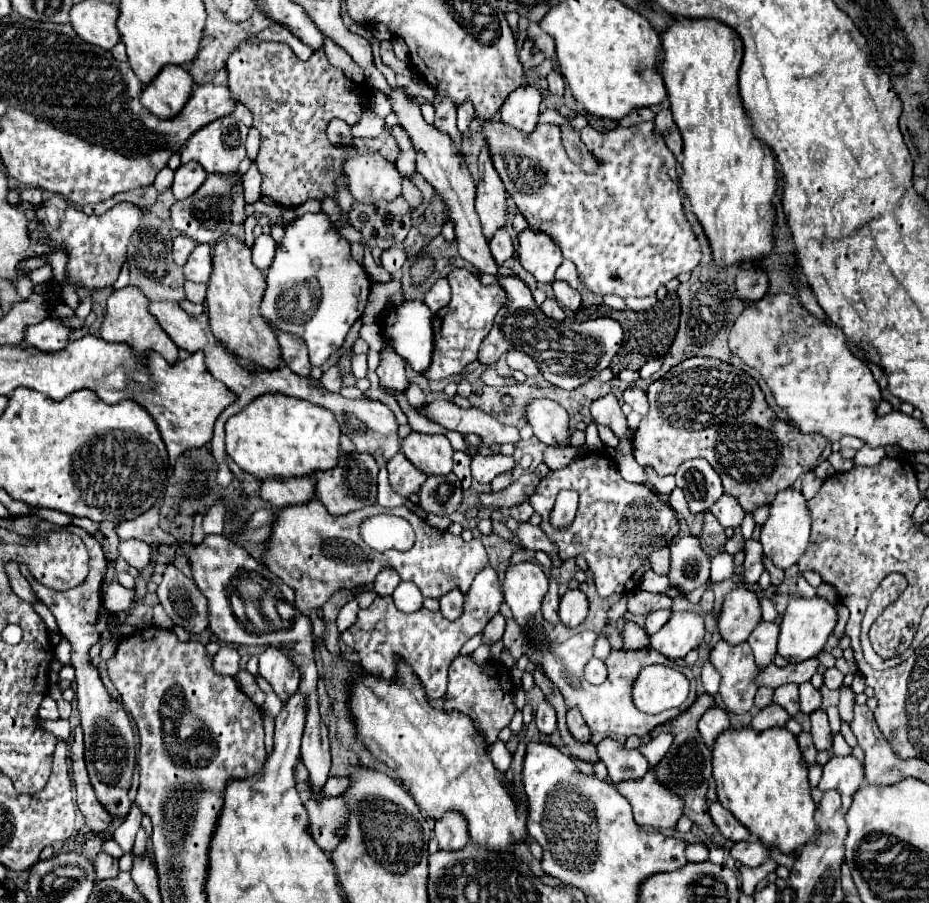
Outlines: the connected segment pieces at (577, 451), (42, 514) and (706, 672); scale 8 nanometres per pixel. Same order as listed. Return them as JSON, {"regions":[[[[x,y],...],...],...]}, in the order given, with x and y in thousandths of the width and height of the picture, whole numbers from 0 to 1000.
{"regions":[[[[588,495],[586,497],[586,513],[592,519],[607,519],[609,515],[614,515],[614,511],[618,511],[618,506],[626,506],[626,502],[631,499],[629,495]]],[[[37,564],[37,570],[41,570],[43,575],[50,575],[58,581],[65,581],[65,584],[71,584],[78,579],[78,570],[71,570],[67,566],[56,566],[56,564]]],[[[760,730],[758,736],[756,736],[756,759],[758,759],[760,767],[766,770],[766,772],[771,772],[771,767],[773,767],[773,756],[775,756],[775,745],[766,739],[764,730]]]]}

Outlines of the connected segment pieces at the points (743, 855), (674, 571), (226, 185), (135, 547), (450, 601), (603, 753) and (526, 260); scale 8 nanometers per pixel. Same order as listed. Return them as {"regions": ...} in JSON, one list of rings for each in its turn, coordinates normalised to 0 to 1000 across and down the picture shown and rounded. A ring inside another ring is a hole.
{"regions":[[[[816,929],[809,931],[797,931],[788,938],[788,949],[803,960],[816,960],[820,958],[829,947],[829,940],[825,936],[820,936]]],[[[734,595],[721,604],[721,632],[717,639],[732,659],[738,659],[762,643],[764,623],[766,619],[753,608],[751,595]]],[[[228,192],[224,194],[224,198],[220,200],[220,205],[202,220],[189,223],[185,229],[185,249],[187,254],[192,254],[194,258],[211,265],[213,269],[226,269],[230,271],[235,265],[239,265],[250,249],[250,209],[260,200],[258,192]]],[[[149,597],[131,599],[127,608],[129,608],[129,615],[138,621],[138,626],[142,626],[146,632],[153,632],[161,621],[161,604],[155,599],[149,599]]],[[[484,654],[482,659],[478,659],[476,663],[474,663],[474,672],[476,672],[476,677],[491,677],[493,674],[493,683],[497,681],[497,672],[499,672],[499,661],[497,661],[497,657],[495,654]]],[[[650,818],[642,825],[646,841],[654,849],[654,860],[659,867],[691,863],[698,854],[698,843],[687,829],[674,829],[672,823],[661,818]]],[[[579,256],[560,258],[558,285],[562,296],[583,313],[596,311],[596,302],[607,289],[601,271],[588,258],[579,258]]]]}

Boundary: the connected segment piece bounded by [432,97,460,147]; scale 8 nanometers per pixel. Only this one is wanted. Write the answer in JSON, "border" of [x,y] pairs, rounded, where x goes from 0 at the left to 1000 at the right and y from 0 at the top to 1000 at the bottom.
{"border":[[[467,107],[465,116],[467,116],[467,123],[469,123],[467,141],[484,147],[487,156],[495,163],[495,145],[491,143],[491,116],[487,112],[471,112],[471,107]]]}

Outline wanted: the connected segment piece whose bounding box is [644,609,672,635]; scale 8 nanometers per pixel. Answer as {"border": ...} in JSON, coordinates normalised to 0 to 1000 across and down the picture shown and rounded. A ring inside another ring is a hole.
{"border":[[[708,674],[708,677],[702,677],[698,683],[695,683],[695,701],[706,701],[708,697],[713,697],[713,692],[717,692],[719,690],[719,685],[721,685],[721,681],[723,681],[723,677],[719,677],[719,674]]]}

